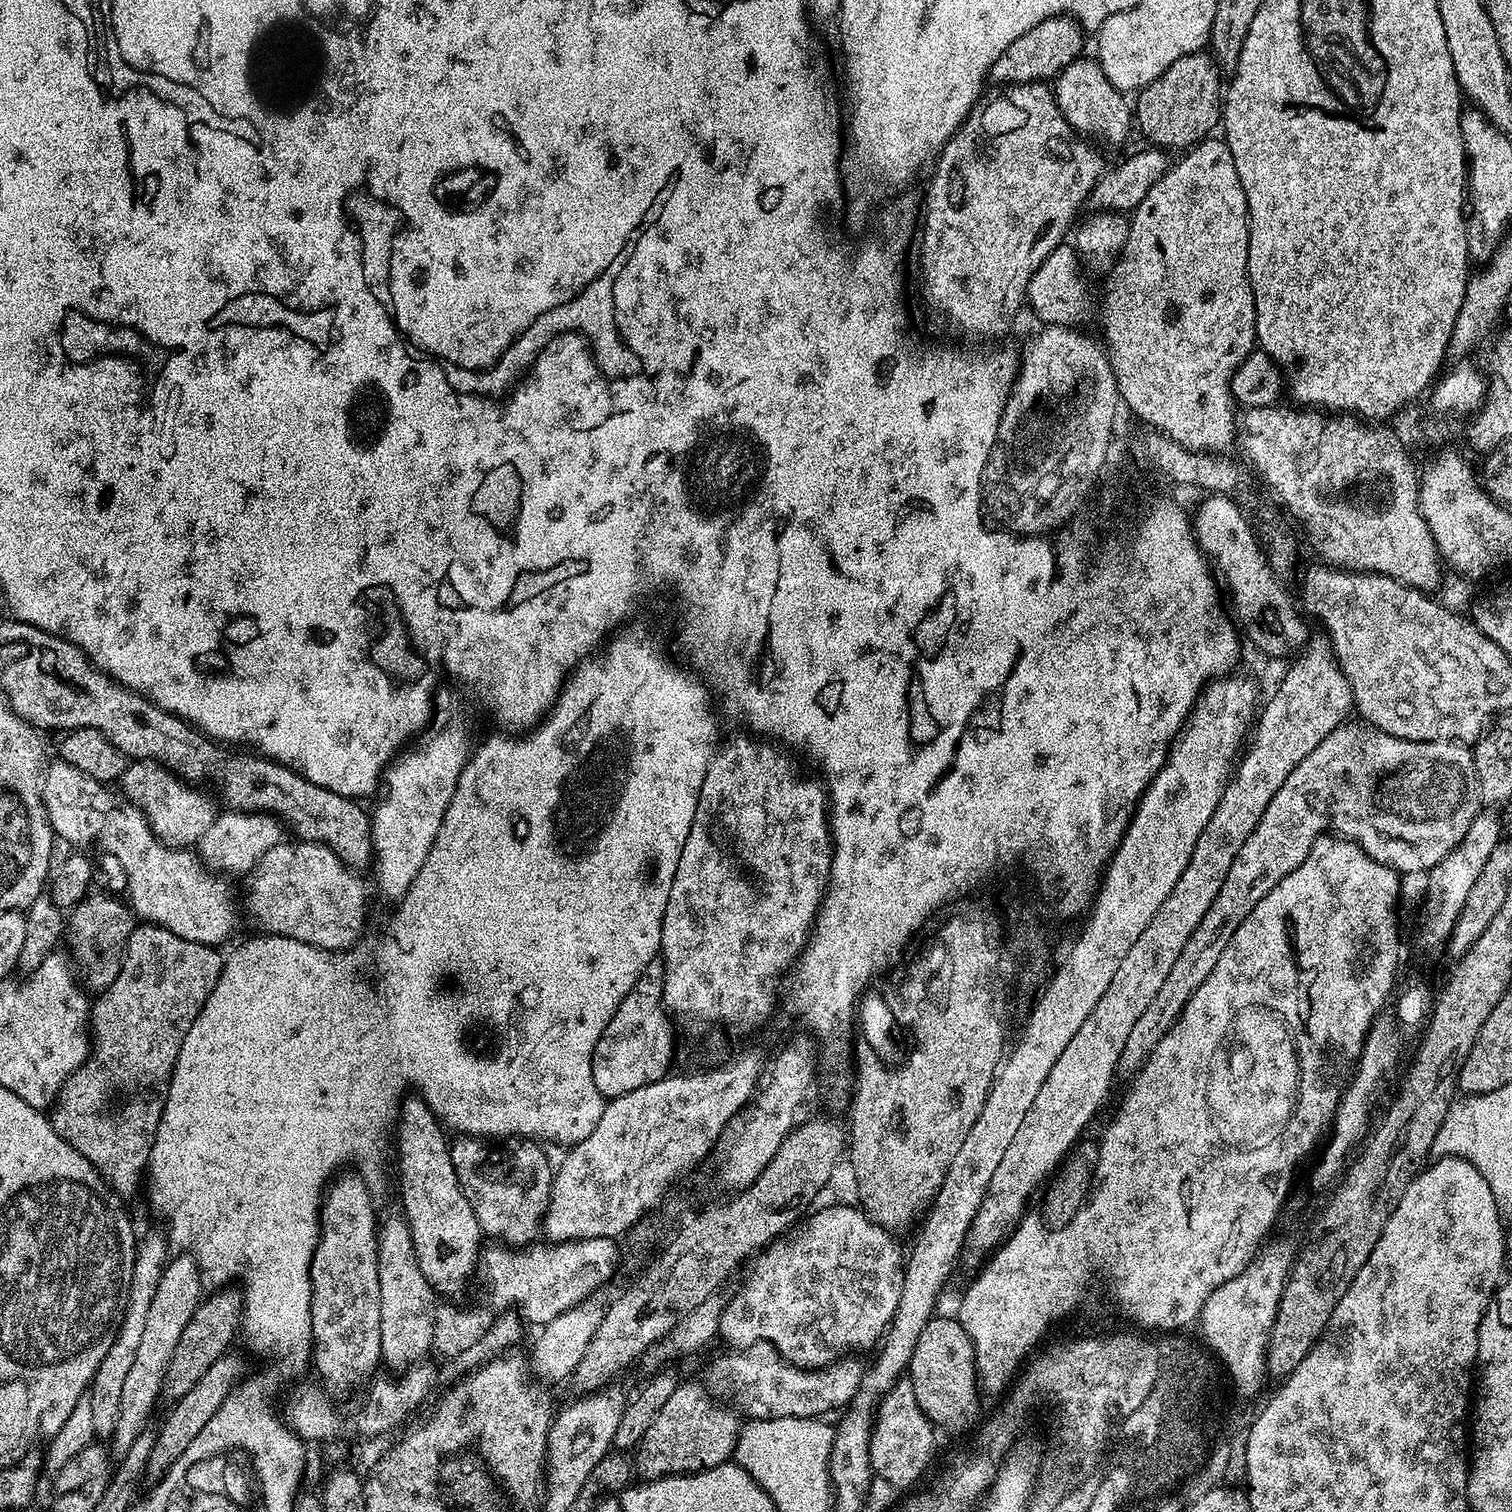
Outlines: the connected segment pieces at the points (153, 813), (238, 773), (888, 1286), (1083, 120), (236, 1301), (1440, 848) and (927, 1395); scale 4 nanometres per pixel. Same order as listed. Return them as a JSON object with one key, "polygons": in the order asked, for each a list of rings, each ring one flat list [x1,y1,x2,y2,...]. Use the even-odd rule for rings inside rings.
{"polygons":[[[153,760,129,763,120,775,118,787,147,816,152,833,168,848,187,849,199,845,202,834,210,830,218,815,218,808,212,805,206,793,196,789,199,787,181,780,179,776,173,776,168,769]],[[236,756,225,762,224,781,220,784,225,809,269,813,283,822,287,831,289,828,296,835,293,837,297,841,324,844,353,870,361,870,373,863,372,821,369,813,363,812,353,797,320,788,274,760,252,756]],[[856,1206,854,1208,824,1208,821,1212,814,1213,809,1218,808,1225,789,1244,773,1243,763,1253,765,1256,757,1262,756,1269,748,1276,748,1281,737,1290,736,1297,729,1304,727,1301,723,1305,718,1323,719,1339,724,1339,728,1344,736,1344,737,1349,748,1348,751,1344,757,1344,760,1340,768,1342,773,1344,780,1355,789,1360,791,1364,796,1364,799,1368,810,1369,821,1368,845,1354,855,1353,855,1348,868,1348,875,1340,877,1343,881,1339,882,1333,891,1324,892,1316,900,1305,902,1285,906,1279,905,1273,900,1273,900,1248,896,1245,895,1238,897,1237,891,1231,868,1219,867,1215]],[[1077,58,1070,62,1054,80,1056,105,1072,128,1088,138,1105,140,1108,144,1120,144,1134,132,1134,108,1127,104,1125,93,1115,88,1106,78,1099,60,1095,58]],[[224,1286,213,1296,205,1295,201,1299,192,1321,182,1330,179,1343,168,1361,168,1369,164,1372,162,1392,165,1397,169,1396,169,1401,181,1400,196,1385,198,1378,202,1378,202,1374,206,1374,206,1370,210,1370,210,1366,229,1351,232,1339,238,1336,243,1314,244,1298,239,1287]],[[1342,722,1334,731,1326,734,1326,738,1322,738,1322,742,1297,766,1300,772,1292,772,1290,778,1286,778,1286,782,1278,790,1280,804,1276,804,1276,812,1284,812,1284,816,1272,816,1272,820,1268,820,1268,824,1264,824,1264,832,1268,832,1268,828,1276,828,1276,840,1284,840,1284,844,1288,844,1288,848,1280,848,1280,856,1276,856,1276,868,1280,868,1280,872,1276,872,1276,881,1278,882,1282,882,1282,878,1289,876,1308,857,1312,849,1312,841,1317,838,1319,829,1333,828,1340,829,1342,833,1348,833,1352,838,1351,841,1359,844,1366,855,1374,858,1380,864,1387,864,1388,867,1396,869,1397,873,1427,873,1429,869,1438,866,1443,859,1451,855,1454,849,1463,843,1466,832,1470,829,1470,824,1474,822,1475,816,1482,811,1480,782,1472,757,1473,749,1469,745,1467,748,1467,743,1455,740,1403,740,1397,736,1386,734,1382,729,1376,728,1370,723,1352,723]],[[933,1315,926,1322,922,1334,918,1334,914,1354,907,1361,906,1376,911,1380,914,1398,929,1422,937,1429,949,1428,952,1432,960,1432,976,1416,978,1379,975,1348,959,1320,951,1315,940,1315]]]}

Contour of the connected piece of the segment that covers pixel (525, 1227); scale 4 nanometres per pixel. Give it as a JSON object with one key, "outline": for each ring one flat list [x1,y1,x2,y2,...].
{"outline":[[461,1135,456,1141,451,1141,448,1152,457,1171,461,1192,465,1201,470,1202,485,1237,496,1238,495,1241,507,1247,527,1247,539,1237,544,1215,548,1212,554,1175,554,1164,540,1148,543,1147,537,1141,523,1138,500,1138,489,1142,484,1138]]}

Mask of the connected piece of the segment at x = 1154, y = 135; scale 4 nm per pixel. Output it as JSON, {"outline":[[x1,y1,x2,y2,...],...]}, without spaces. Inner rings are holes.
{"outline":[[1207,51,1186,54,1174,62,1157,80,1150,82,1139,93,1140,101,1135,101,1138,113,1138,128,1153,145,1168,150,1180,148,1188,150,1209,135,1212,127,1222,120,1221,69]]}

